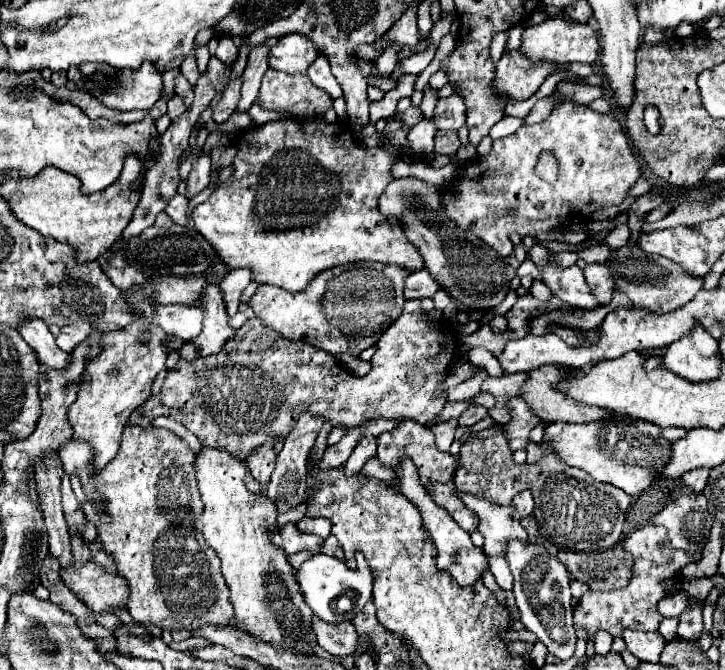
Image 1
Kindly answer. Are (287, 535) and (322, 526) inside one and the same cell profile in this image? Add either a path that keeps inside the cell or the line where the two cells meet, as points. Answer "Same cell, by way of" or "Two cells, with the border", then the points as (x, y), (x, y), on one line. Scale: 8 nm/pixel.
Two cells, with the border (296, 525), (300, 532), (310, 533), (319, 536), (321, 539), (323, 539)

